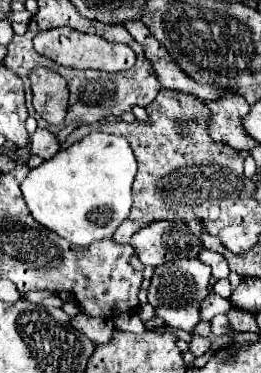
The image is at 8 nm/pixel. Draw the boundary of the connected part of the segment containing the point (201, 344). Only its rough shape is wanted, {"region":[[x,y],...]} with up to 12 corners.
{"region":[[192,335],[190,351],[196,357],[212,347],[210,339]]}

